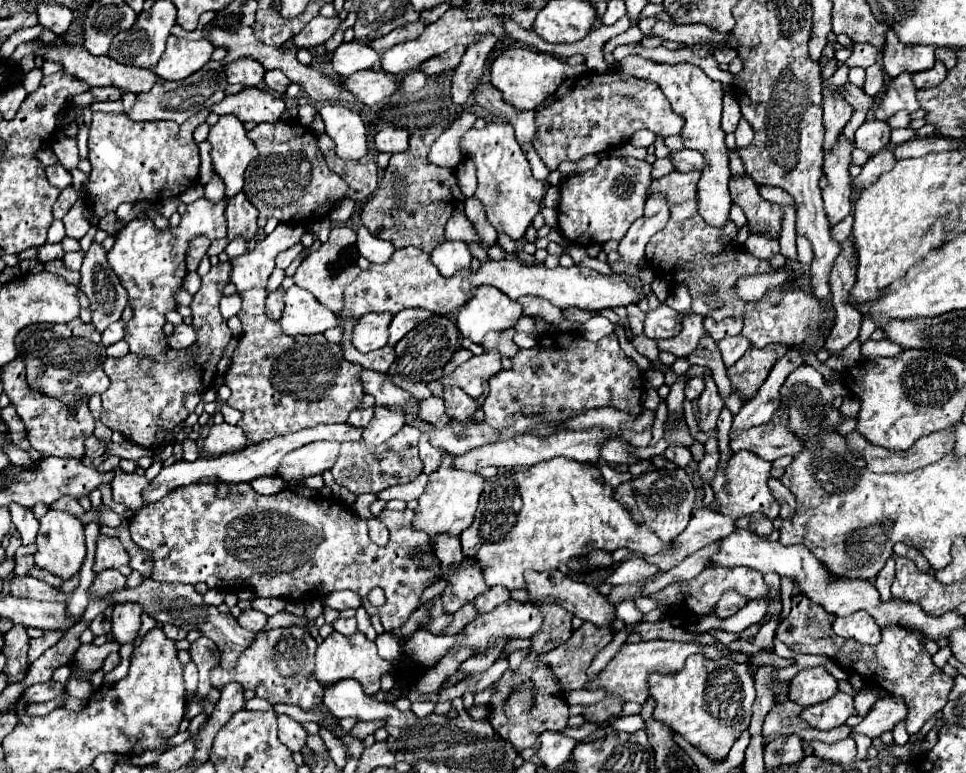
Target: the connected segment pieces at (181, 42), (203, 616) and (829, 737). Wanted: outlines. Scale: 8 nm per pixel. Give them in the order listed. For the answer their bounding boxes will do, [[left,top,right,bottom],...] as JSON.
[[155,35,213,81],[111,579,255,669],[763,697,851,743]]

